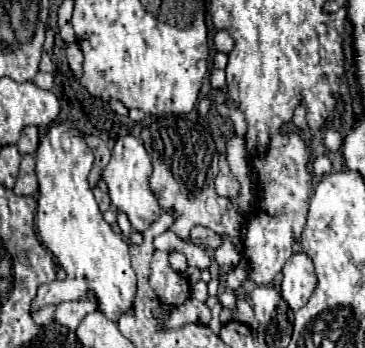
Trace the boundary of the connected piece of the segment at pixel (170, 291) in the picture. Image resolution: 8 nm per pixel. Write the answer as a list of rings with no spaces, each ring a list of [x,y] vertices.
[[[154,250],[154,258],[152,258],[150,268],[152,268],[150,286],[154,288],[154,292],[158,294],[160,300],[174,304],[174,306],[180,306],[180,304],[184,304],[186,298],[190,298],[188,280],[184,278],[184,274],[172,270],[166,252]]]

